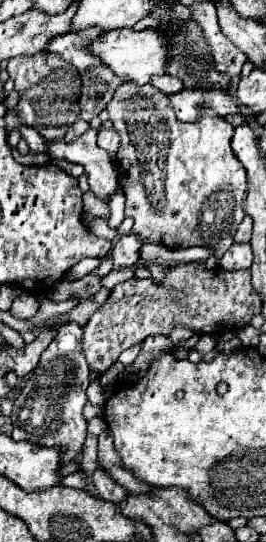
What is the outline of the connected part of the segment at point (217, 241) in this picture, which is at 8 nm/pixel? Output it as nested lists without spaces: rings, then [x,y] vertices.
[[[127,81],[117,87],[117,93],[107,105],[109,119],[121,135],[121,145],[117,151],[117,171],[119,185],[127,197],[125,215],[133,217],[133,235],[147,239],[149,243],[165,245],[167,249],[183,249],[193,245],[209,245],[215,251],[215,259],[233,245],[233,235],[245,217],[243,197],[247,191],[245,167],[231,151],[233,125],[221,119],[215,111],[207,109],[195,123],[177,121],[173,111],[165,103],[165,93],[157,91],[153,85],[137,87]]]

